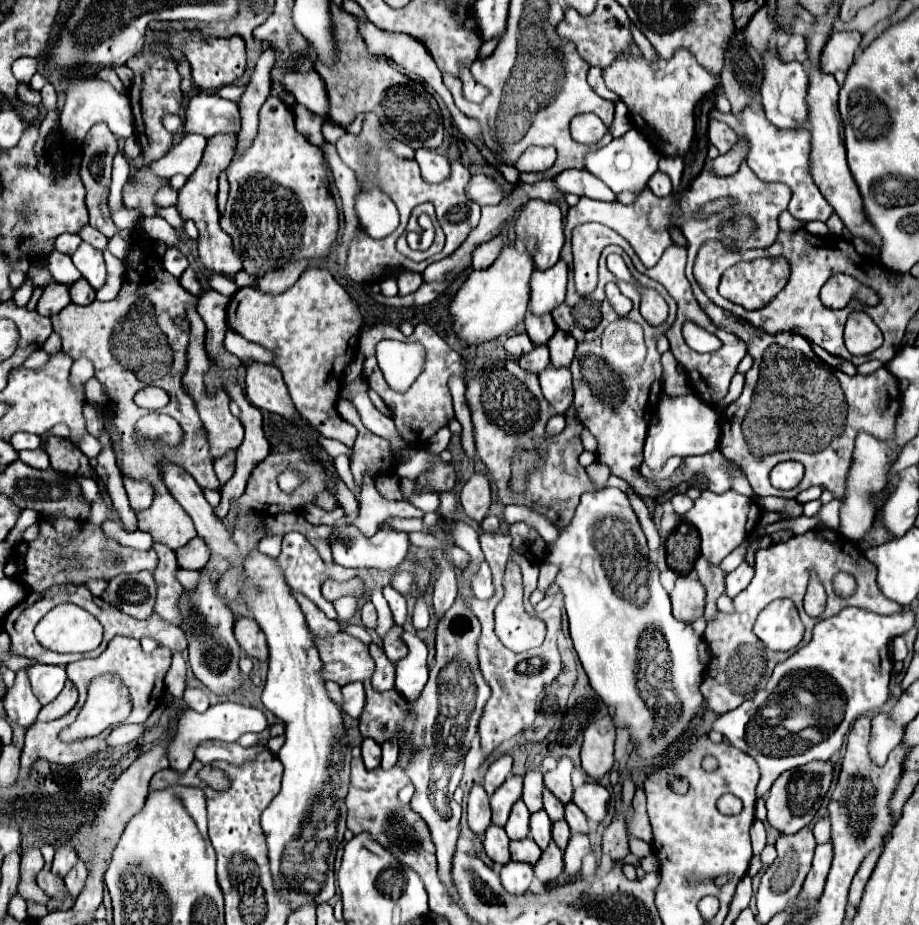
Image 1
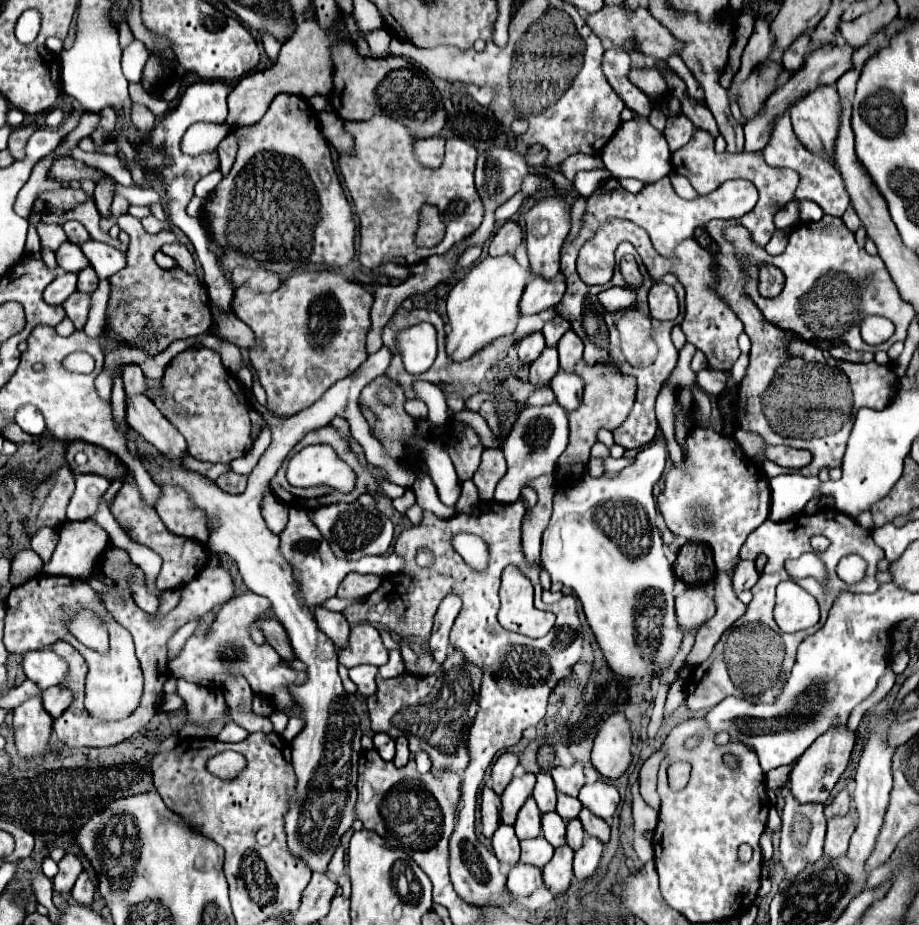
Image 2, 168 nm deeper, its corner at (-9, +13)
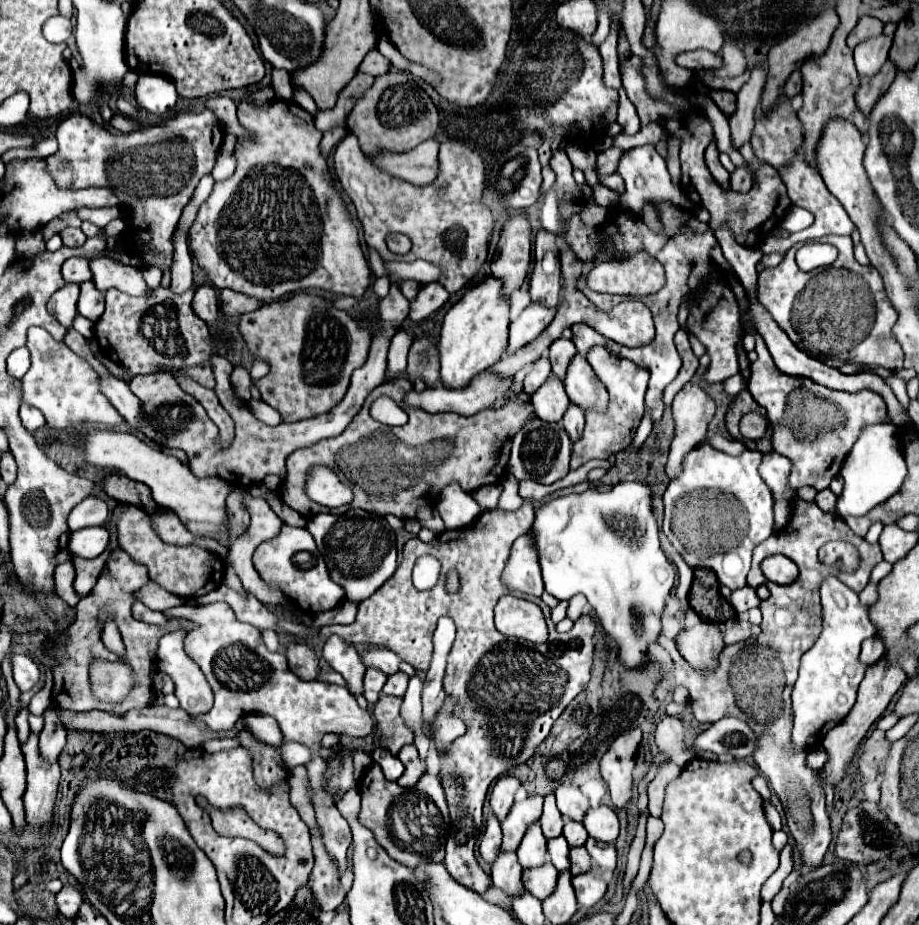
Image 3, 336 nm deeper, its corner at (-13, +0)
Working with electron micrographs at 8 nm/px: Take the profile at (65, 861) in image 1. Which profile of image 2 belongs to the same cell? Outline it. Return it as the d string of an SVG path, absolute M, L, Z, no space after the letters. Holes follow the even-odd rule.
M66 853L66 857L58 863L58 873L56 877L52 879L54 883L54 891L58 893L66 893L74 887L78 875L82 873L82 863L80 863L80 857L72 855L72 853Z

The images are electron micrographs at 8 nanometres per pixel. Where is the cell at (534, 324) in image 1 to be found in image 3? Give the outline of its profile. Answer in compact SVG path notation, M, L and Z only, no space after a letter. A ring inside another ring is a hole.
M558 338L552 342L550 346L550 362L552 362L552 374L556 374L558 378L564 378L566 374L566 366L570 362L570 358L576 354L576 346L572 340L566 338Z

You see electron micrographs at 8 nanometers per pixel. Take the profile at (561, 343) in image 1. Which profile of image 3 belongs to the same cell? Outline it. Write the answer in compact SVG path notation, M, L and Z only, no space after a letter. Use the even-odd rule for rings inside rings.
M576 354L570 360L570 366L568 366L568 372L564 378L564 386L566 386L566 394L568 394L570 402L578 404L584 410L588 410L588 408L604 410L608 404L606 388L598 382L588 360L580 354Z

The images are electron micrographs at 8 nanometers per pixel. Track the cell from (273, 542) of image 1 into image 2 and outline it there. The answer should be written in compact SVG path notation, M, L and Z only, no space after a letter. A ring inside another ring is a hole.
M274 495L264 497L260 503L260 509L262 509L262 517L272 533L280 533L286 527L288 507L282 501L278 501Z

